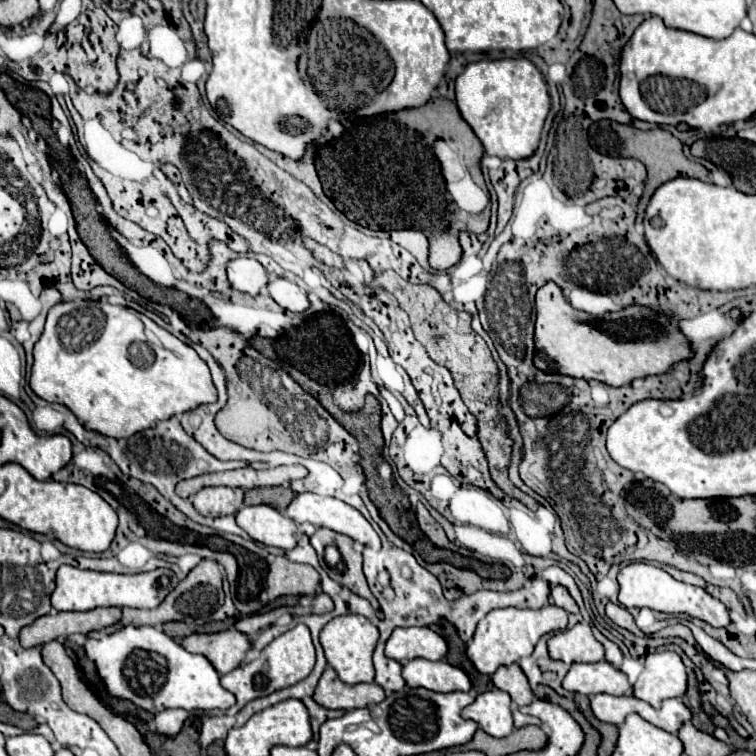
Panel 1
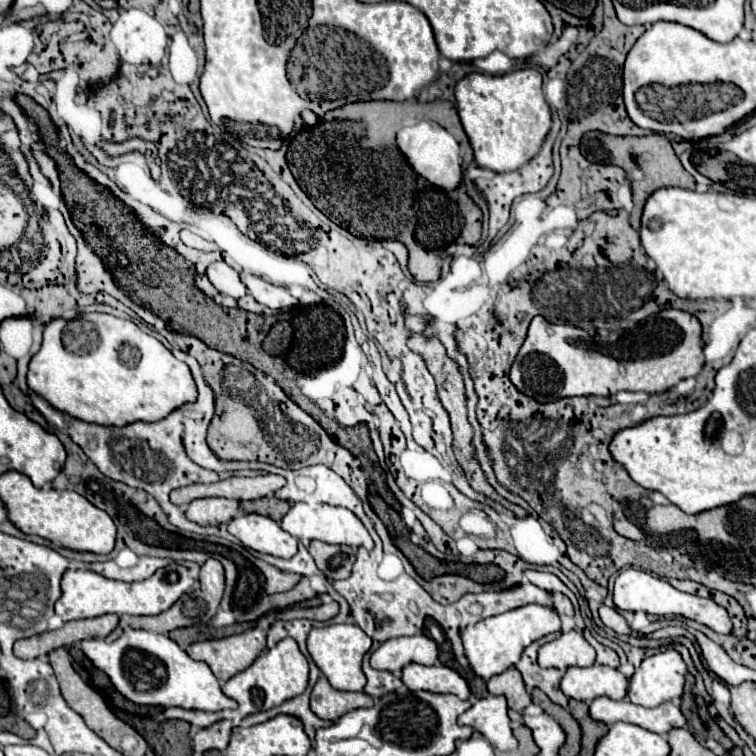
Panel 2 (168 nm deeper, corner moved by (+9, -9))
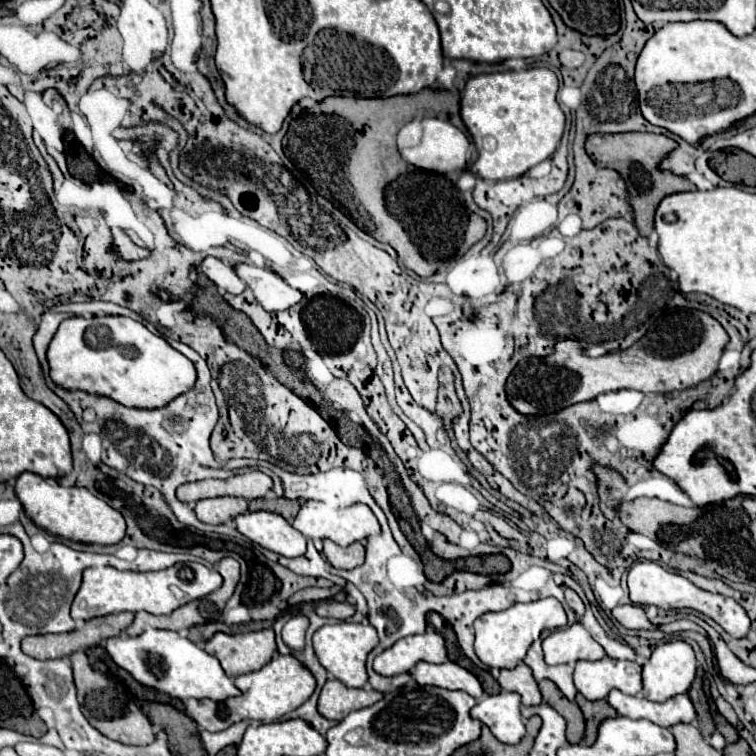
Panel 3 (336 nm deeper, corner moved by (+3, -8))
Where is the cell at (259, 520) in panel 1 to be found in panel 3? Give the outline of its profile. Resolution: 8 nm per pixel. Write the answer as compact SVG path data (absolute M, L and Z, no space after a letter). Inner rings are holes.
M244 512L236 516L236 528L252 542L286 558L298 558L306 552L306 538L280 514Z

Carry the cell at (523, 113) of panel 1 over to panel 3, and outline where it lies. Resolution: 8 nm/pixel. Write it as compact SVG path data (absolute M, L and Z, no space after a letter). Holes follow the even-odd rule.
M548 68L478 74L470 78L460 100L462 122L478 150L470 172L482 180L508 180L548 160L560 146L566 122L556 102L556 92L558 78Z

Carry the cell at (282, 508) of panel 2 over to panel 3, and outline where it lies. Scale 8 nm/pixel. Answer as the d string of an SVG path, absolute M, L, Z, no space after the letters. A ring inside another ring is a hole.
M258 498L258 500L250 500L250 510L270 510L292 522L300 510L300 502L288 498L274 498L274 500Z

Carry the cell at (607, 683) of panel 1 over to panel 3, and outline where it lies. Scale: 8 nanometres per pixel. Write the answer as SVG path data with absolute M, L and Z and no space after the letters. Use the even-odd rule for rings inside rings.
M610 656L596 662L580 660L574 670L574 684L588 700L604 700L614 688L636 696L642 692L642 666Z

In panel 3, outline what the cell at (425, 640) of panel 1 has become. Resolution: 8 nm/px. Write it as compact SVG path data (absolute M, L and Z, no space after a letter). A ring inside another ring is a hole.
M431 626L424 634L406 636L392 648L384 650L374 658L374 670L382 676L396 676L410 672L418 662L442 664L446 660L444 638Z

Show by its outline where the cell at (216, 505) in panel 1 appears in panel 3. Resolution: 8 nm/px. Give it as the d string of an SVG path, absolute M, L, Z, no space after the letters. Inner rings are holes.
M216 497L200 500L194 508L198 520L206 524L224 524L238 514L248 512L248 500L238 497Z

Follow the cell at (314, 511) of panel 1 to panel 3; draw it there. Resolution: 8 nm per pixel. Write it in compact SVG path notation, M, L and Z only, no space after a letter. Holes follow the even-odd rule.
M308 500L300 508L300 512L294 518L292 526L296 530L300 530L306 538L312 538L312 540L316 540L316 538L328 538L328 540L336 542L338 546L350 546L350 544L354 544L358 540L364 540L370 534L374 534L374 532L380 530L378 518L374 516L374 512L366 504L352 504L348 508L330 508L324 502L316 502L316 500Z

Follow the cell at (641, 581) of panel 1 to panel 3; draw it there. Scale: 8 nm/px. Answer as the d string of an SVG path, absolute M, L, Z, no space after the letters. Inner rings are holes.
M638 562L638 564L634 564L630 574L628 574L628 588L630 588L630 600L634 604L640 604L640 606L654 604L654 606L664 608L664 610L690 608L690 610L702 612L704 616L716 620L734 638L744 638L750 632L752 622L750 622L746 610L734 598L714 594L714 592L706 592L706 590L694 586L688 578L684 578L676 572L670 572L670 570L662 568L656 562Z

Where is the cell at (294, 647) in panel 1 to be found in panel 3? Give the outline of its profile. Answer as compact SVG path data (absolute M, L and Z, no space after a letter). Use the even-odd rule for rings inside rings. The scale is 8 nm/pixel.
M276 654L272 662L268 662L262 670L238 676L236 688L240 690L240 696L228 698L224 702L214 702L208 698L186 700L186 714L192 716L196 724L208 732L222 732L246 718L260 720L260 722L278 722L284 714L296 710L300 704L304 704L304 700L312 696L316 688L316 680L310 674L310 670L306 670L292 654L290 656Z

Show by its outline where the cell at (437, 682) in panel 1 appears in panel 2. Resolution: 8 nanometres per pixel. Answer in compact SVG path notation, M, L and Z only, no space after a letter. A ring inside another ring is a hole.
M410 663L402 671L402 683L408 687L408 691L432 691L432 693L452 693L460 699L470 697L470 689L466 681L452 669L444 665L418 665Z

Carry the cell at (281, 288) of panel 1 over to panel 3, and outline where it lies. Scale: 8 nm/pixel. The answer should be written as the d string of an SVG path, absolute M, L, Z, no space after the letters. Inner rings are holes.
M236 264L234 270L252 288L254 298L268 312L288 310L302 298L300 290L288 286L278 274L274 274L268 268L258 268L252 264Z

